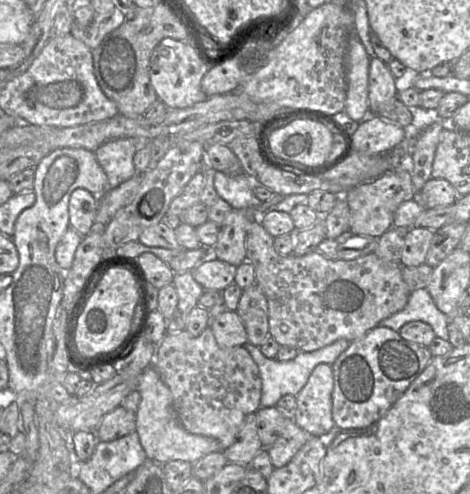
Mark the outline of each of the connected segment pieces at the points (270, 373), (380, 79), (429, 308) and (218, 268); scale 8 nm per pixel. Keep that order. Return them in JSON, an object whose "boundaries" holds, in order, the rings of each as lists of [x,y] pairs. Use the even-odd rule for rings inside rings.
{"boundaries":[[[[339,339],[330,345],[312,352],[299,352],[295,358],[288,361],[278,361],[276,358],[270,359],[262,354],[260,348],[249,342],[243,346],[249,352],[258,366],[261,377],[261,400],[262,408],[276,406],[278,400],[287,394],[296,396],[305,386],[313,369],[320,363],[332,365],[335,360],[349,347],[350,342],[346,339]]],[[[378,57],[370,59],[368,79],[368,107],[377,114],[377,108],[397,97],[400,81],[391,74],[388,65]]],[[[426,288],[412,291],[406,306],[382,320],[378,326],[388,327],[398,332],[404,324],[411,321],[423,321],[429,324],[437,337],[449,341],[447,326],[450,319],[438,309]]],[[[219,259],[201,261],[191,272],[205,291],[223,291],[234,283],[237,267]]]]}

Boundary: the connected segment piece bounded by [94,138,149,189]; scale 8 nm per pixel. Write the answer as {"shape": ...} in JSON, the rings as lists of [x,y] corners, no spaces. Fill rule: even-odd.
{"shape":[[[130,138],[115,139],[101,145],[94,152],[107,175],[108,189],[119,186],[137,173],[133,163],[134,155],[148,142]]]}

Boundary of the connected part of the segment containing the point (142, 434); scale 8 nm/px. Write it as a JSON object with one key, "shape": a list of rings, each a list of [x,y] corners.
{"shape":[[[153,365],[141,373],[137,389],[141,395],[141,401],[136,411],[135,430],[146,452],[147,461],[154,461],[160,465],[173,460],[194,463],[209,453],[221,451],[221,445],[217,439],[192,434],[181,426],[173,410],[171,391]]]}

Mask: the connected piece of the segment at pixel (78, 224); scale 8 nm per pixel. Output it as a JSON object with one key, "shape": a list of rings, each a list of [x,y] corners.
{"shape":[[[75,189],[69,200],[69,225],[81,236],[87,235],[95,222],[99,197],[86,189]]]}

